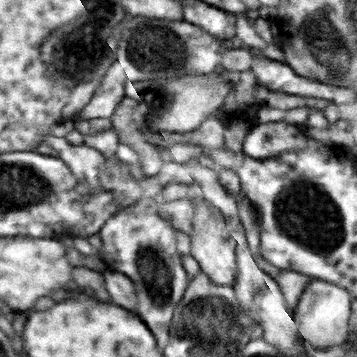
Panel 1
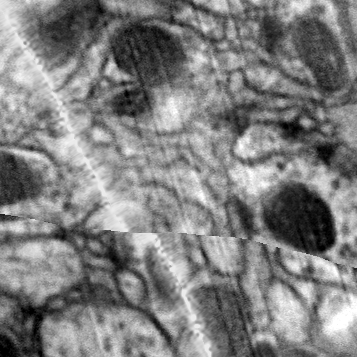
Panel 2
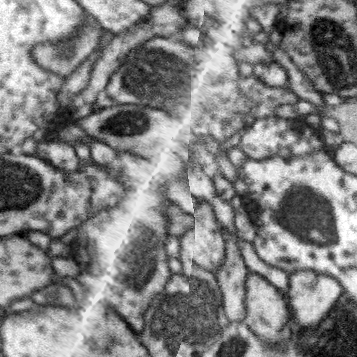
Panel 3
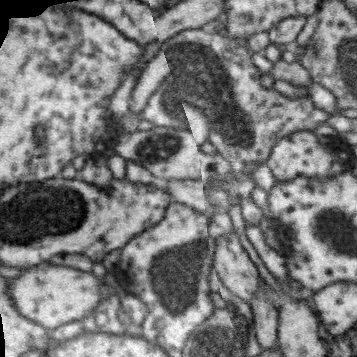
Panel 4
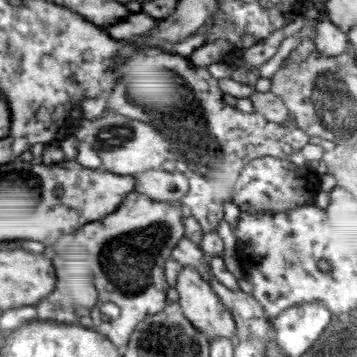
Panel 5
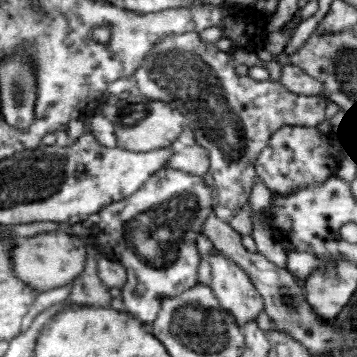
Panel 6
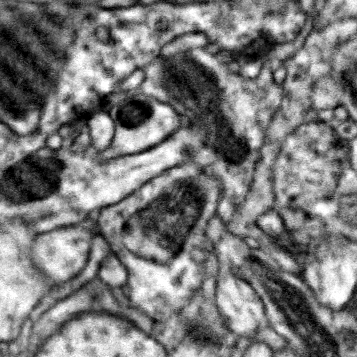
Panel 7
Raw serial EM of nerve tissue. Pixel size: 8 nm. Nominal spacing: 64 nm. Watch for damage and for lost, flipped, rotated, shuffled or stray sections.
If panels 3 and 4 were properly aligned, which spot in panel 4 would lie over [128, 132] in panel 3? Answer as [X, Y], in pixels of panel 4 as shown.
[166, 154]

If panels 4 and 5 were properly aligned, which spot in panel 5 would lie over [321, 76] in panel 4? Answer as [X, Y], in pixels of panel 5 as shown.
[289, 103]

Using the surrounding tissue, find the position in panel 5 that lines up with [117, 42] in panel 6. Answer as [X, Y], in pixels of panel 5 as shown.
[102, 64]

